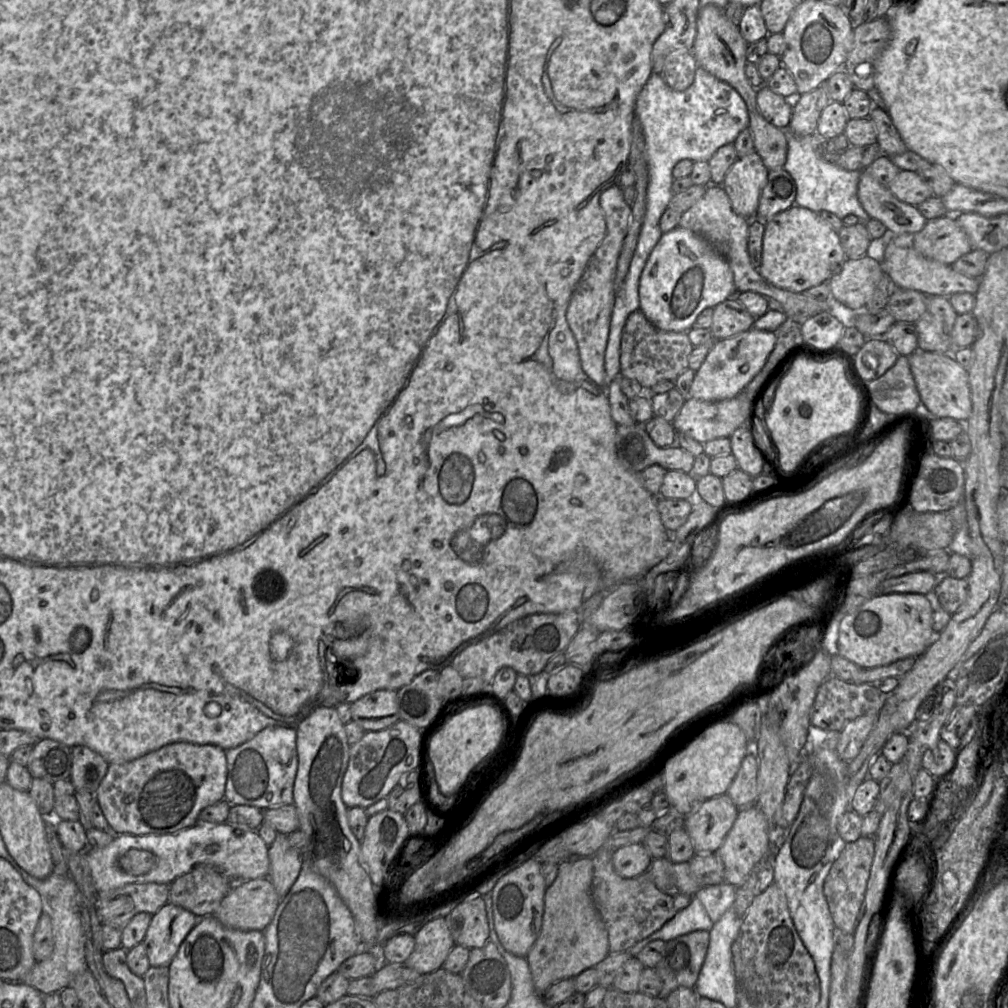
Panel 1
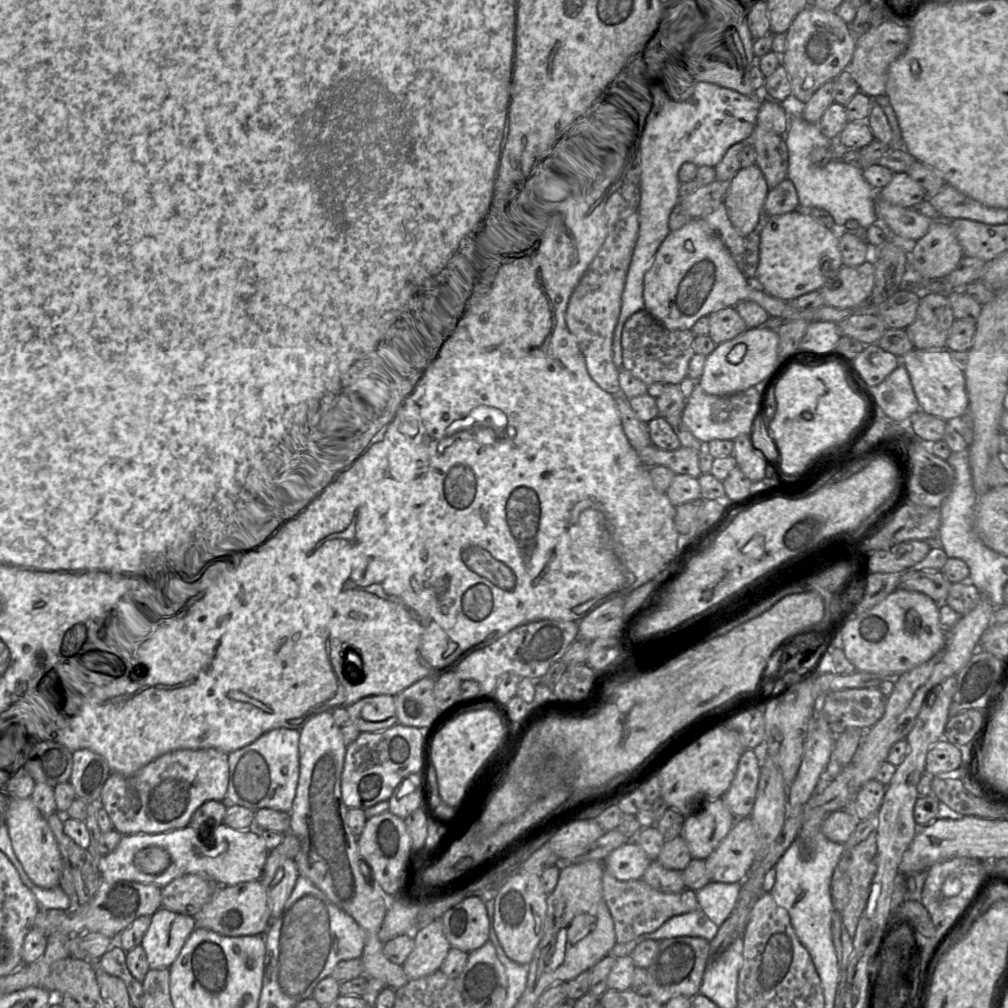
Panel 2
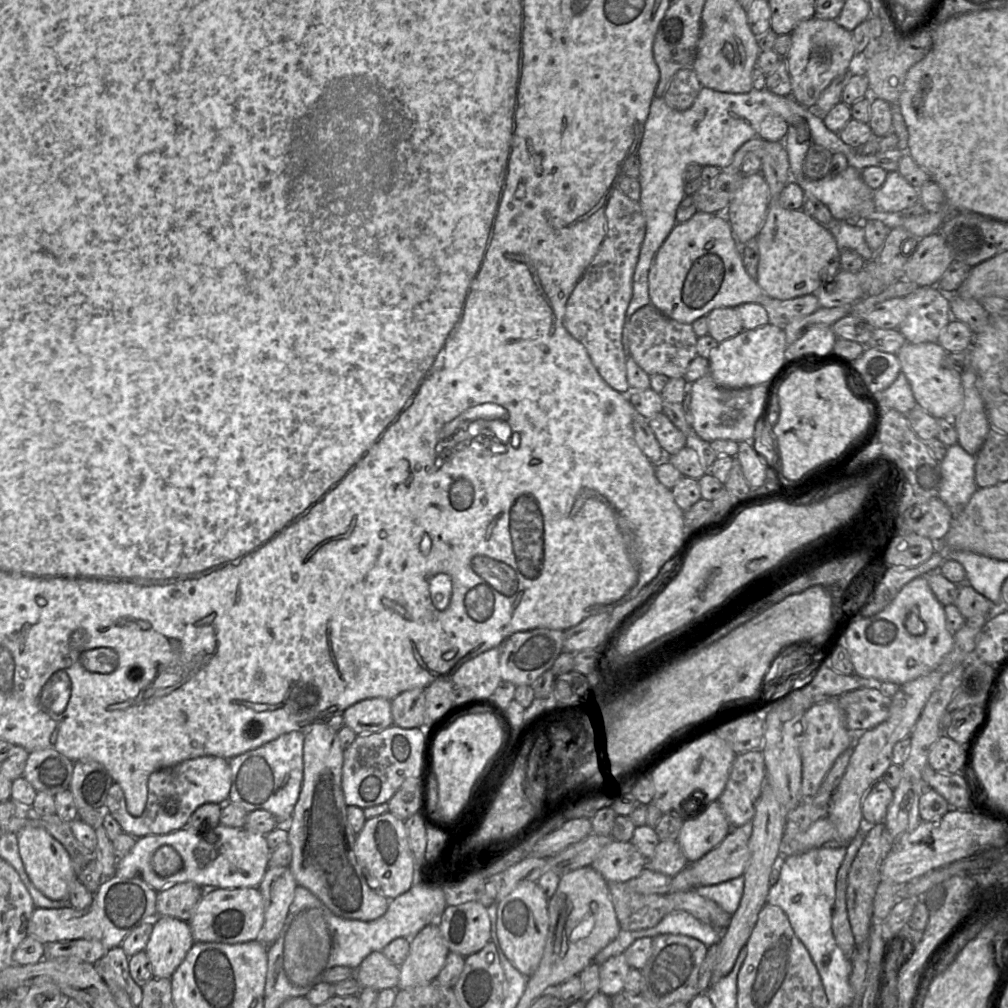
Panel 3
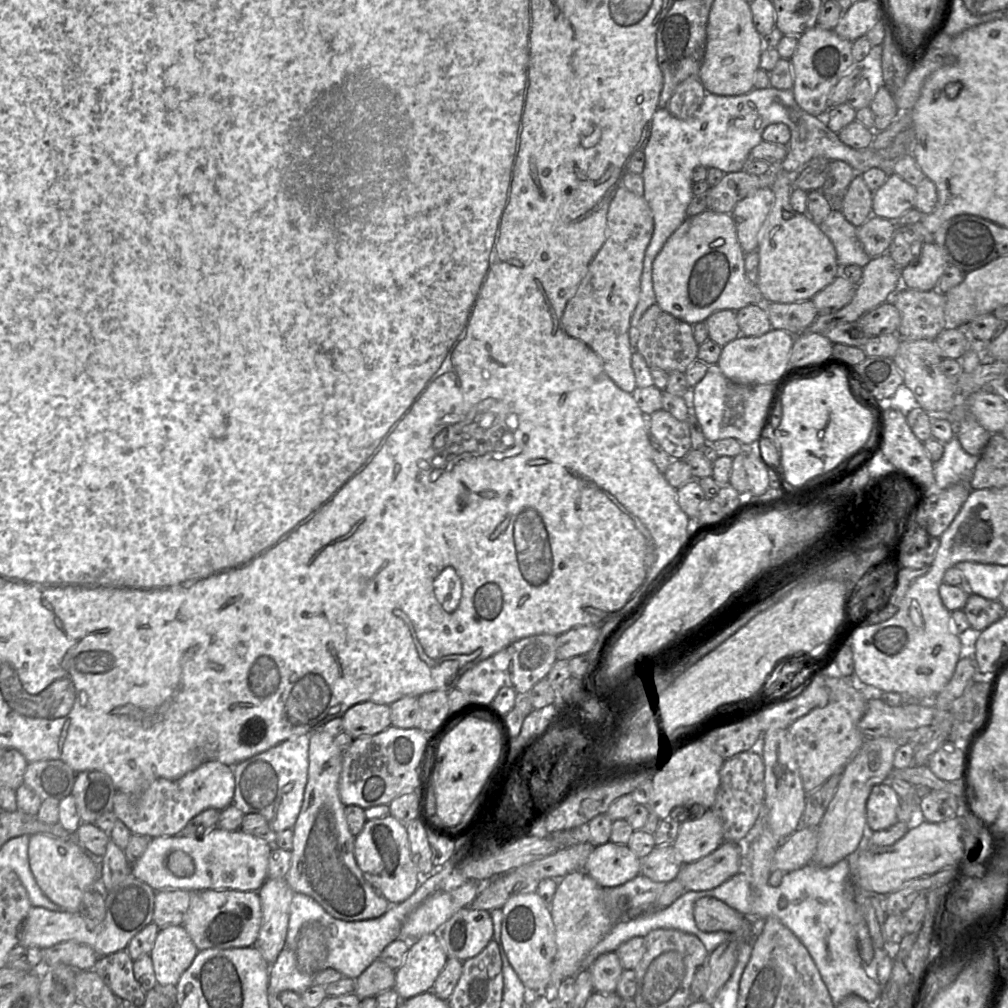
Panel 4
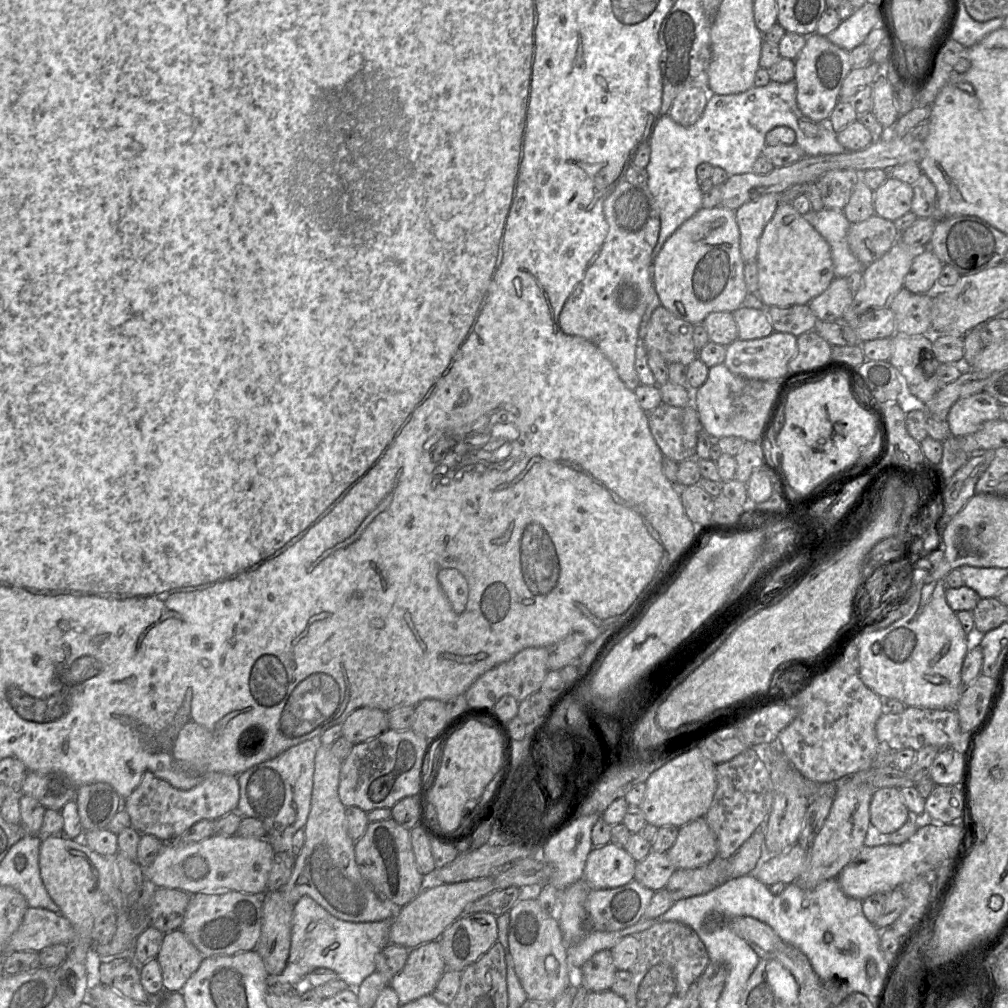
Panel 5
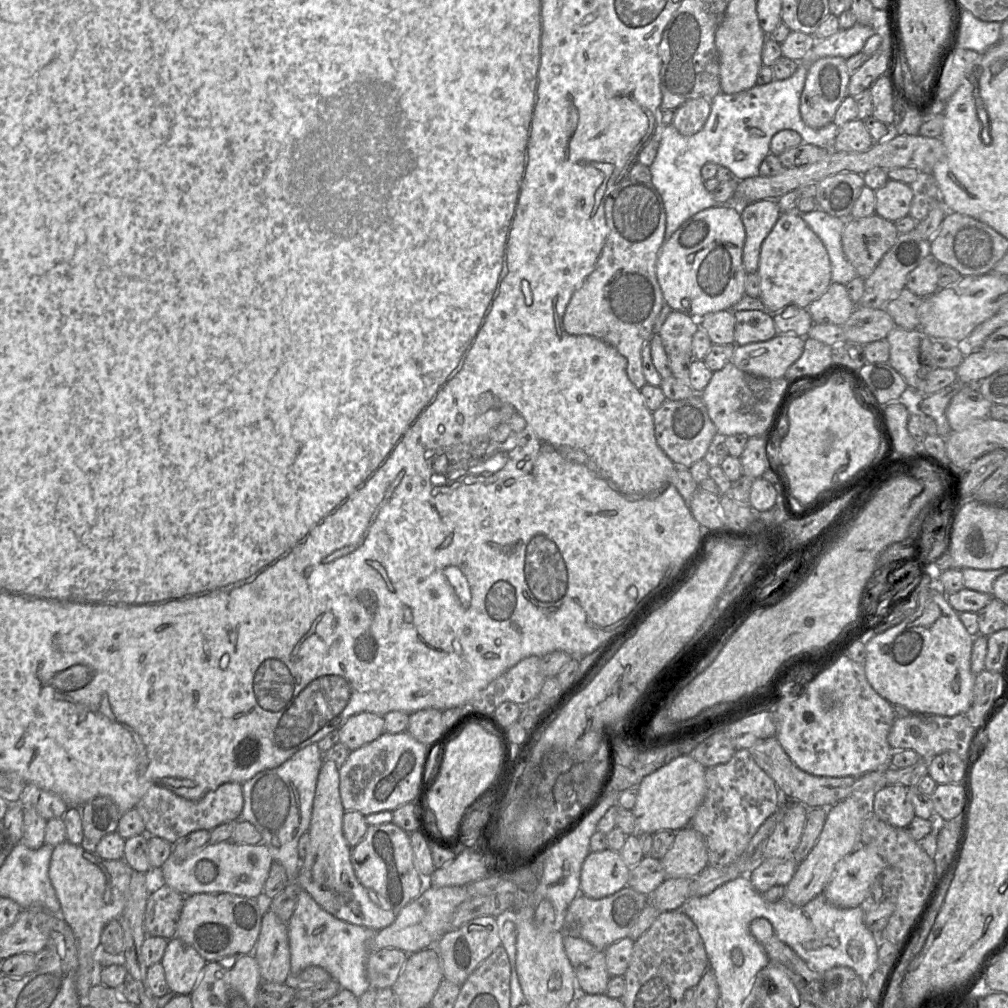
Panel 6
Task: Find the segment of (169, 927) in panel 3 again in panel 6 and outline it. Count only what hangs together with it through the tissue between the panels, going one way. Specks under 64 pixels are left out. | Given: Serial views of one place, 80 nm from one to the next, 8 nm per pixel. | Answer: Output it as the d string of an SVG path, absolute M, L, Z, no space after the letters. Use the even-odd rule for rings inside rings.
M174 936L168 940L160 963L170 992L190 995L207 962L196 949Z

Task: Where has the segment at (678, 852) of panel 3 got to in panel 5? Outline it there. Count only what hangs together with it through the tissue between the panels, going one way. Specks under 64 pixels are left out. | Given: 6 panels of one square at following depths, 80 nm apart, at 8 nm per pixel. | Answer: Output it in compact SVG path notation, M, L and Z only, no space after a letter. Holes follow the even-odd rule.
M651 851L644 860L637 863L635 880L656 892L666 887L675 870L667 853Z

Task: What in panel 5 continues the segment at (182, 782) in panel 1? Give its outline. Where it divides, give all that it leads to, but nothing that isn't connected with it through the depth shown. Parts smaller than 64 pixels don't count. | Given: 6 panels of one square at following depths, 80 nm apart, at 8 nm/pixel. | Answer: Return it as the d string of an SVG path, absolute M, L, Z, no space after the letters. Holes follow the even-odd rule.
M147 772L132 794L122 800L122 808L128 813L133 829L168 843L201 820L215 821L236 811L238 801L239 783L231 774L210 773L192 789L181 790Z

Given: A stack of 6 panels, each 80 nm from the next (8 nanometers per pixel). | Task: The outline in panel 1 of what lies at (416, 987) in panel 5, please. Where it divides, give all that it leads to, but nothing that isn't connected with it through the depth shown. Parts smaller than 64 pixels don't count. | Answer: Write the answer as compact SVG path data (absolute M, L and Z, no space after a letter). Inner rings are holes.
M444 917L421 926L414 933L414 939L414 950L404 965L419 974L429 974L441 968L455 945Z

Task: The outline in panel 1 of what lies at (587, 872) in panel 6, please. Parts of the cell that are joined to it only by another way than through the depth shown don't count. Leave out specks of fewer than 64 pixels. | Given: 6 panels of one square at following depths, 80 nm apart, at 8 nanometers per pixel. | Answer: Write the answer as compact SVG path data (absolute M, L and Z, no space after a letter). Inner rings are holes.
M642 843L620 847L612 857L615 872L623 878L635 878L647 872L652 861Z

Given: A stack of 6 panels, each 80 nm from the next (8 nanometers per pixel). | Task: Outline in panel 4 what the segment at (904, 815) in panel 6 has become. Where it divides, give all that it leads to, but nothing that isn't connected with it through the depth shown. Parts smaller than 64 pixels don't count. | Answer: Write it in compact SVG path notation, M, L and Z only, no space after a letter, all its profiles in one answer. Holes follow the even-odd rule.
M888 783L875 785L866 802L867 825L873 831L885 830L898 822L900 798Z

